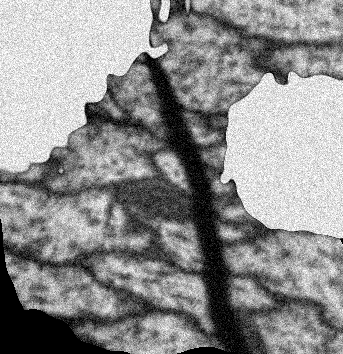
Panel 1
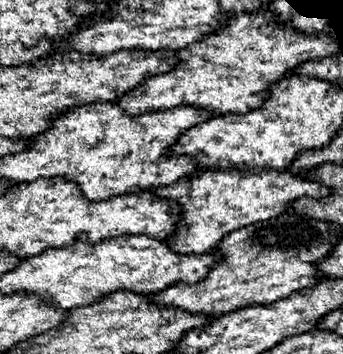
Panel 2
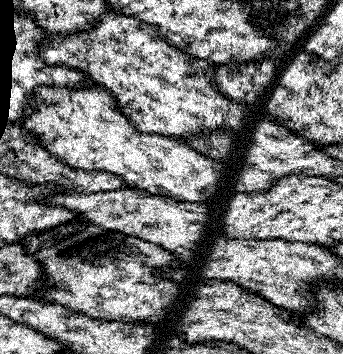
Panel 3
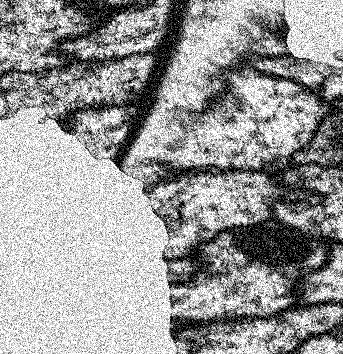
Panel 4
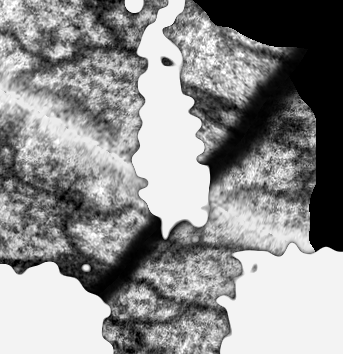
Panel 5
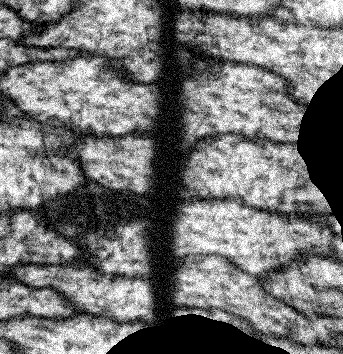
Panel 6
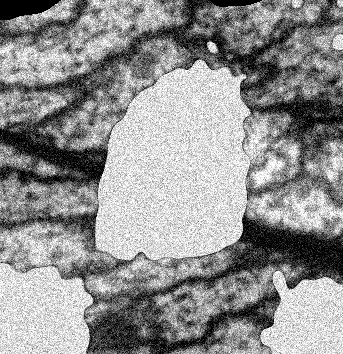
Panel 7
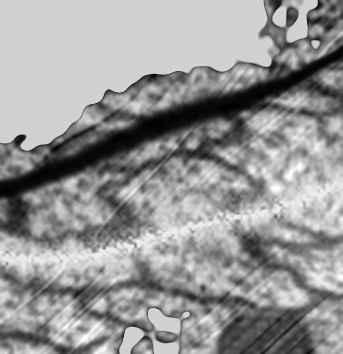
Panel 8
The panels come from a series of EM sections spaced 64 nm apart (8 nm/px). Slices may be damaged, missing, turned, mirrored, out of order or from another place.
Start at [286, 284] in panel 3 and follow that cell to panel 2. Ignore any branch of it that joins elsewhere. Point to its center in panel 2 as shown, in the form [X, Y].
[69, 277]

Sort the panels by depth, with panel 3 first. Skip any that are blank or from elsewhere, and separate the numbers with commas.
3, 2, 4, 6, 5, 7, 1, 8

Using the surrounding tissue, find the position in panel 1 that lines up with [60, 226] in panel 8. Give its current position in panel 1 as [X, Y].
[107, 180]

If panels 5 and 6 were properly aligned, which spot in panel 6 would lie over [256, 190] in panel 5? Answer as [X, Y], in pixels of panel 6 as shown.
[286, 144]

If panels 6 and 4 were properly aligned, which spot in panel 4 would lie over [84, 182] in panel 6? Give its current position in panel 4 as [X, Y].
[265, 219]

